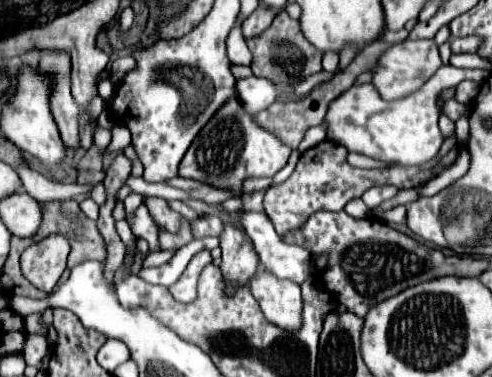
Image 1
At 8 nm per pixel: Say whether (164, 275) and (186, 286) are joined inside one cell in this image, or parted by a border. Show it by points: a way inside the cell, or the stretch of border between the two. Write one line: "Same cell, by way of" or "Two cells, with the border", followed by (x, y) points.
Two cells, with the border (170, 288), (177, 283), (180, 276), (187, 269), (191, 259), (199, 251), (204, 251), (205, 249), (212, 250)

